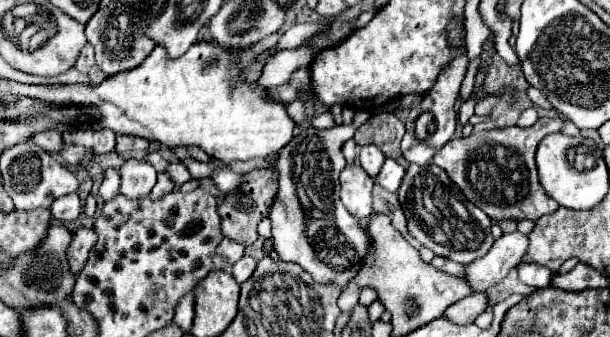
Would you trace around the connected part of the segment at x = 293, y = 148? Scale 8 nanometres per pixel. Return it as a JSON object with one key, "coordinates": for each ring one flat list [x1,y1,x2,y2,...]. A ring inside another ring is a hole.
{"coordinates":[[357,112,355,124,351,126,333,126,327,130,307,128,269,164,269,168,277,172,279,184,269,210,273,246,279,258,297,262,317,282,337,282,343,288,355,278,355,270,359,270,359,262,363,254,367,254,369,238,359,220,353,218,339,200,339,174,345,168,341,146,353,138,359,124,367,118,367,112]]}

